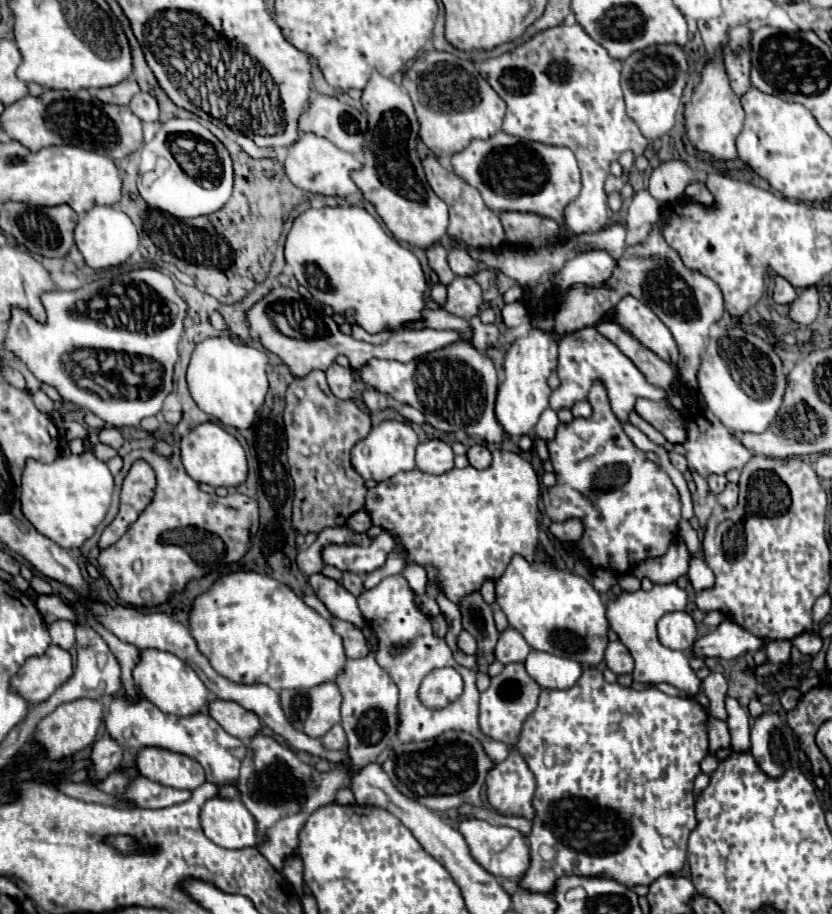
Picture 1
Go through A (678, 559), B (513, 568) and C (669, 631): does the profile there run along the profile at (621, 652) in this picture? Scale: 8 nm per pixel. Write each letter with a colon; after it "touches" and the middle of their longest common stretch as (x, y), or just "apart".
A: apart
B: touches (604, 651)
C: apart

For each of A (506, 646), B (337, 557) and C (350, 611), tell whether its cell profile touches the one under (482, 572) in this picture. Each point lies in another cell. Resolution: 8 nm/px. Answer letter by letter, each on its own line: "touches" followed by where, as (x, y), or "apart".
A: apart
B: touches (392, 534)
C: apart

